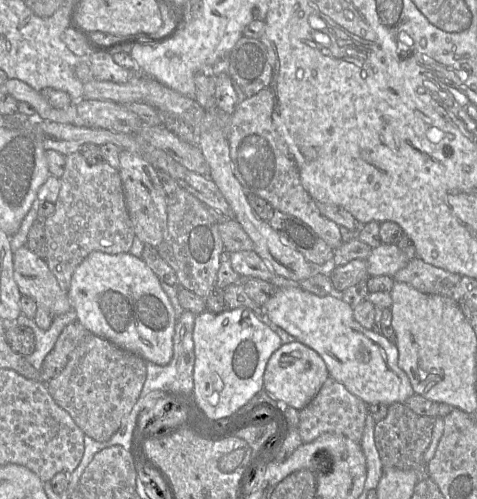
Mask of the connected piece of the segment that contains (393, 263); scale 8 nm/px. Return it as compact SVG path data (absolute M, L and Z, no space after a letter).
M384 244L372 248L366 259L367 272L370 277L394 274L408 264L407 257L396 244Z

